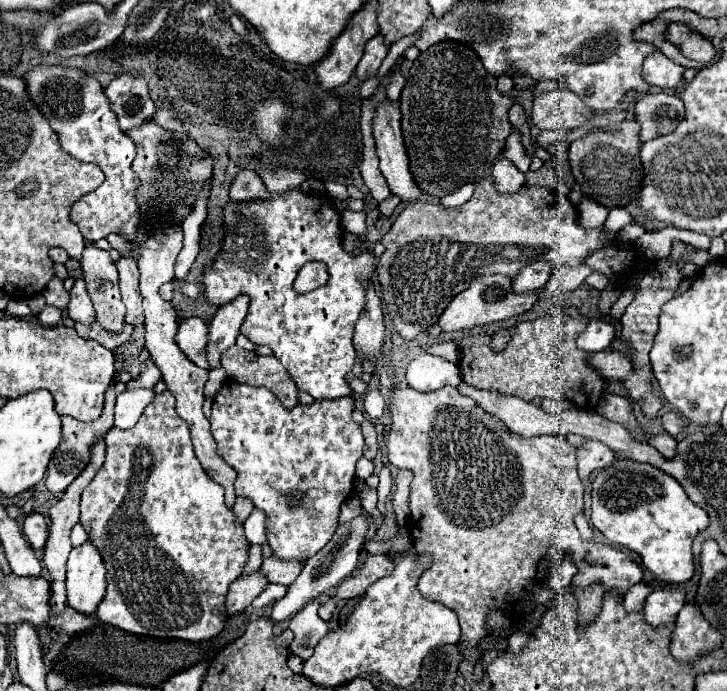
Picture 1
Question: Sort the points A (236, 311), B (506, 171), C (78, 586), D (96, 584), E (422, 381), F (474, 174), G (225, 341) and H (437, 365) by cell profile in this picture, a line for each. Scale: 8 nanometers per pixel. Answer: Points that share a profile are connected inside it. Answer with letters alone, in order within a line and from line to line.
A G
B
C D
E H
F

